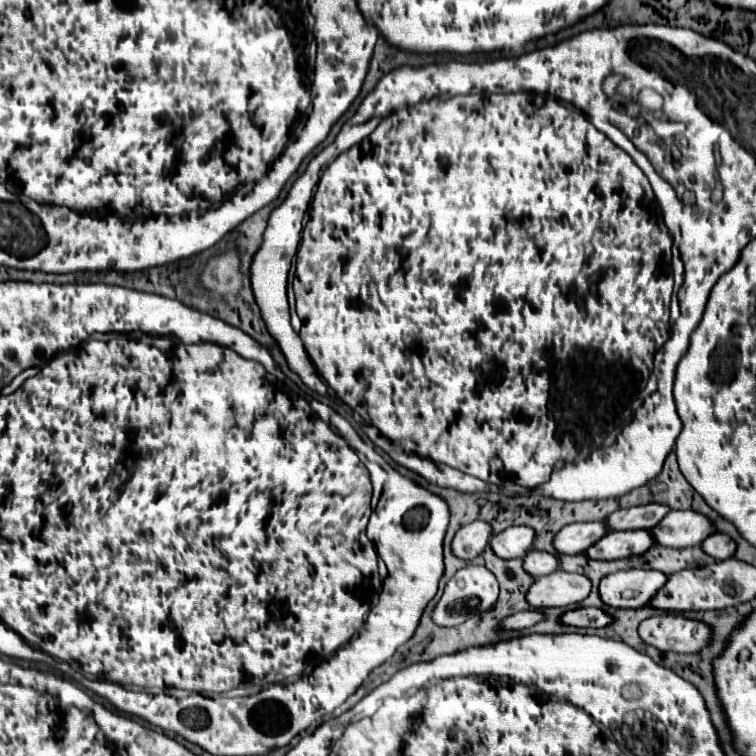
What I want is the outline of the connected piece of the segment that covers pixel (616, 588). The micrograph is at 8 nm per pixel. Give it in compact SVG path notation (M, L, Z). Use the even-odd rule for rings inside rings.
M621 570L599 584L599 596L613 608L641 608L665 584L667 576L657 570Z

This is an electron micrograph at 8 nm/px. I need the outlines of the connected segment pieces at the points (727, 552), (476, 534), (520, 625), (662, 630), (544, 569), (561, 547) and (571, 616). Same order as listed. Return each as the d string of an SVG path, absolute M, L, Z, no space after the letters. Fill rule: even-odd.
M715 532L715 534L707 536L707 538L701 542L701 550L703 550L705 554L713 556L715 560L727 560L727 558L733 556L735 544L733 544L733 540L731 540L727 534Z
M477 520L477 522L471 522L471 524L463 526L455 534L455 538L451 542L451 550L461 560L473 560L485 550L489 540L491 540L489 524Z
M525 610L525 612L517 612L513 616L507 616L505 620L501 620L499 626L503 630L523 630L523 628L529 628L529 626L537 624L539 620L543 620L543 614L541 612Z
M677 614L651 616L639 624L639 636L645 644L671 652L699 652L711 636L711 628L703 622Z
M529 550L527 556L523 558L523 568L533 578L539 578L539 576L545 576L545 574L551 574L557 570L557 558L553 554L547 554L547 552Z
M579 522L561 528L553 538L553 548L559 554L583 554L591 544L605 536L605 522Z
M575 608L561 614L559 622L563 626L575 626L575 628L603 628L611 622L611 616L599 608Z

